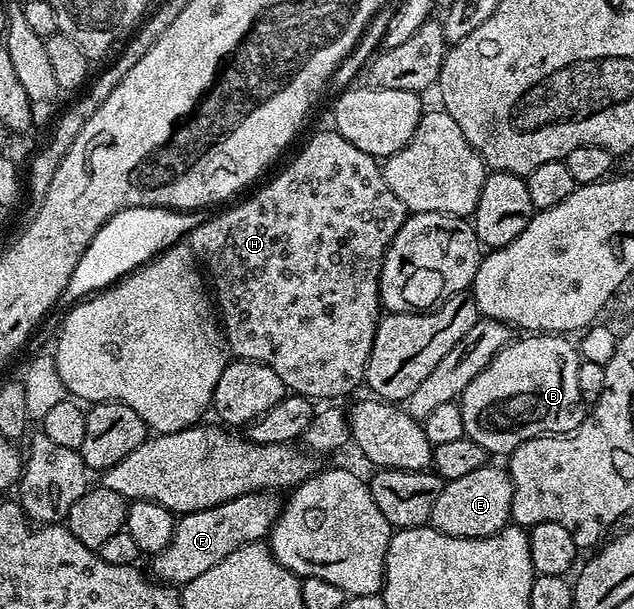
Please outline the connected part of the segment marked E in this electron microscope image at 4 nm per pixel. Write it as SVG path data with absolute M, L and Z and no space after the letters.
M487 462L480 470L471 470L464 477L443 483L440 498L436 498L436 506L432 506L429 527L456 538L484 538L496 534L501 528L505 528L511 523L511 510L512 482L510 473L505 467L493 468L493 463Z

